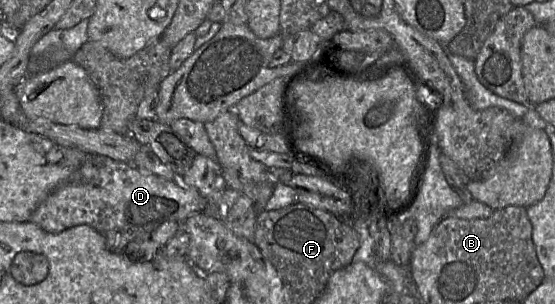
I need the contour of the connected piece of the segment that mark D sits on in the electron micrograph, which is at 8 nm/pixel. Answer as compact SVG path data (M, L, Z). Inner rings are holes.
M103 155L89 156L74 178L52 192L35 209L29 221L49 233L60 233L77 225L89 225L103 235L110 251L122 253L128 243L148 237L163 222L174 220L182 223L189 216L202 212L206 205L207 200L198 190L184 186L180 182L180 177L168 181L152 174L142 173L131 163L116 161Z

